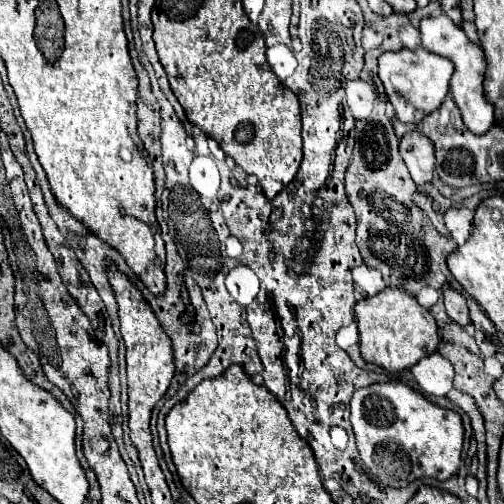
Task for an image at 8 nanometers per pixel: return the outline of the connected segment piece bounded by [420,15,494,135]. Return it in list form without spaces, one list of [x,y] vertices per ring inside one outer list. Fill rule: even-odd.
[[[438,15],[438,17],[426,17],[420,23],[420,33],[422,33],[422,47],[438,53],[446,59],[450,59],[454,63],[454,75],[450,79],[450,91],[452,97],[456,101],[456,105],[460,107],[464,125],[474,133],[486,133],[492,123],[494,123],[494,107],[484,99],[482,93],[482,75],[484,75],[484,53],[482,47],[478,43],[472,43],[464,31],[452,23],[452,19],[448,19],[446,15]]]

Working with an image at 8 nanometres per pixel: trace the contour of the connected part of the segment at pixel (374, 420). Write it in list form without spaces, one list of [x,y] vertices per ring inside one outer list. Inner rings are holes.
[[[402,381],[376,383],[356,391],[350,401],[350,421],[360,459],[388,487],[404,489],[422,477],[446,481],[462,463],[464,427],[460,415],[430,403]]]

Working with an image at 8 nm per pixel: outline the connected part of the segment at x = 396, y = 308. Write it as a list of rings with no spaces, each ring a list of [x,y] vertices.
[[[386,287],[374,297],[362,299],[354,305],[362,359],[374,363],[390,373],[400,373],[416,365],[424,355],[432,355],[438,349],[440,337],[434,317],[404,289]]]

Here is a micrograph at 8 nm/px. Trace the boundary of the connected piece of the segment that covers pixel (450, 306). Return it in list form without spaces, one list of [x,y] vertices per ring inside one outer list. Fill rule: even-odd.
[[[444,287],[442,291],[444,297],[444,305],[446,305],[446,313],[452,321],[456,321],[460,327],[466,327],[470,323],[468,317],[468,307],[466,307],[466,299],[452,287]]]

